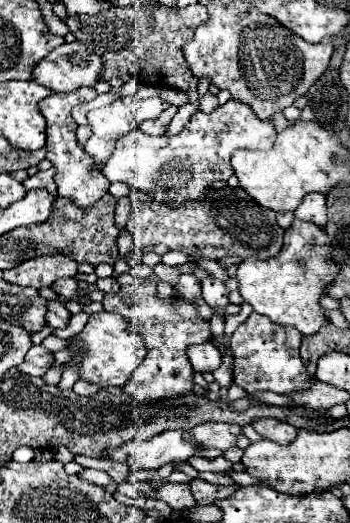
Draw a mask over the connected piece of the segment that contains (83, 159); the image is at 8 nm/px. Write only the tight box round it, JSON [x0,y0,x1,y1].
[39,86,109,208]

